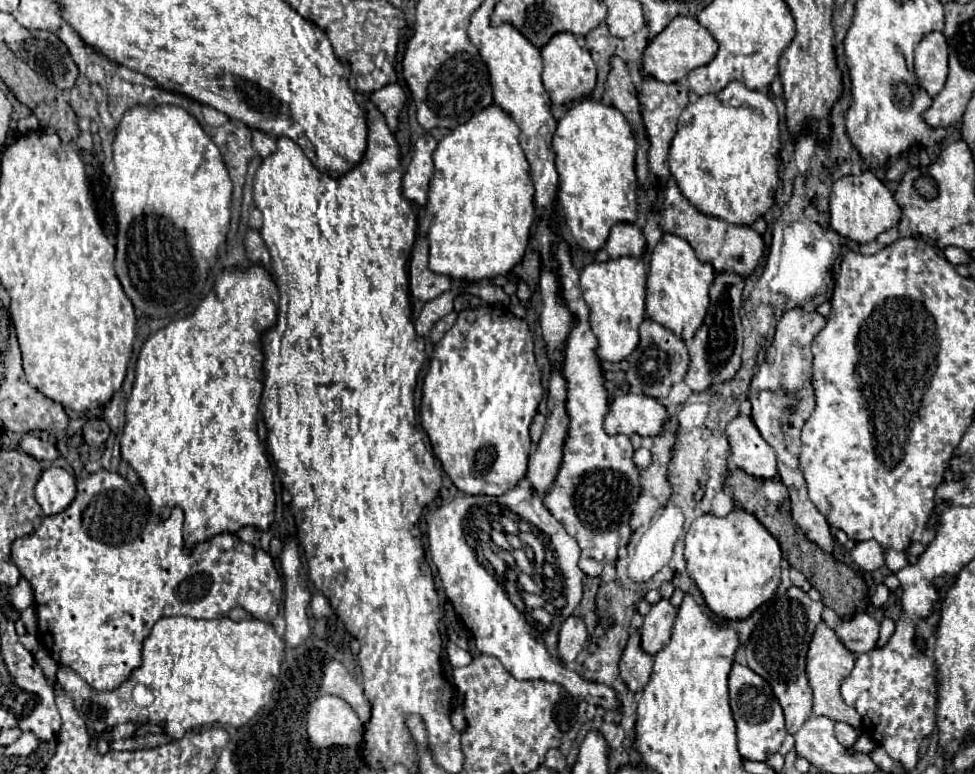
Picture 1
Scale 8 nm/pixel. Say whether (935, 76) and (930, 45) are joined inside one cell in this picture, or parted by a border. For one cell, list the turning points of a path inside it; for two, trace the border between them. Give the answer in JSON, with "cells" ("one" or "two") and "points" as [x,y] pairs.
{"cells":"one","points":[[942,60]]}

